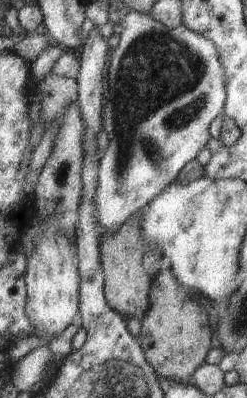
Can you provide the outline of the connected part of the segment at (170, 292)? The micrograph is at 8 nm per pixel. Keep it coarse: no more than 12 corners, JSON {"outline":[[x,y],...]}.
{"outline":[[170,267],[137,337],[158,377],[189,382],[212,348],[208,313]]}

